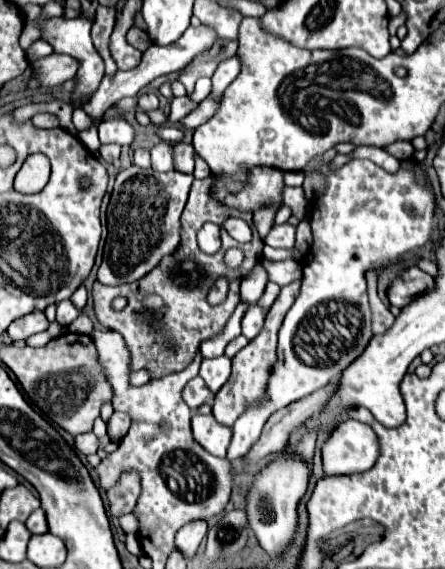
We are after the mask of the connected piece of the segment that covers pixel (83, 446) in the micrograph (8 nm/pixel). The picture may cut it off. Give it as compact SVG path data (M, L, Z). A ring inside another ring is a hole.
M83 433L75 437L75 449L83 455L93 455L99 449L99 439L95 437L95 433Z

